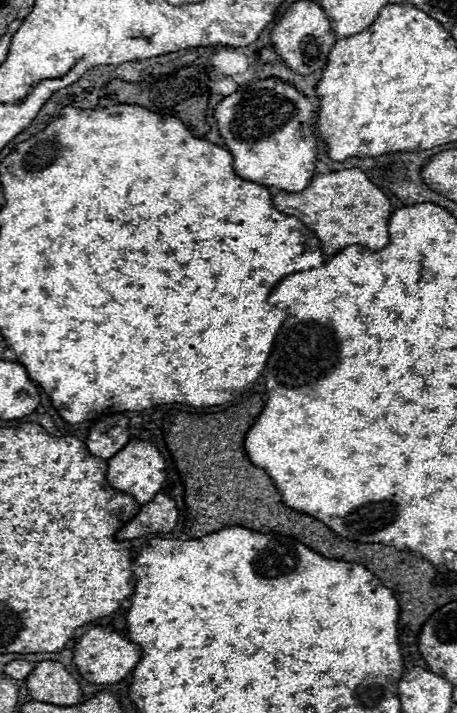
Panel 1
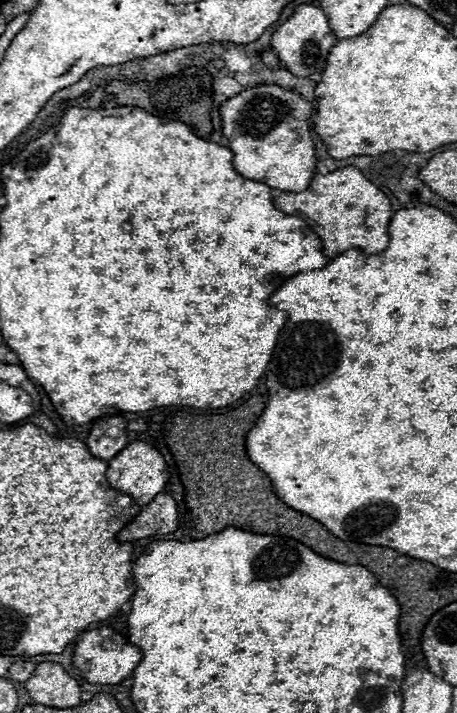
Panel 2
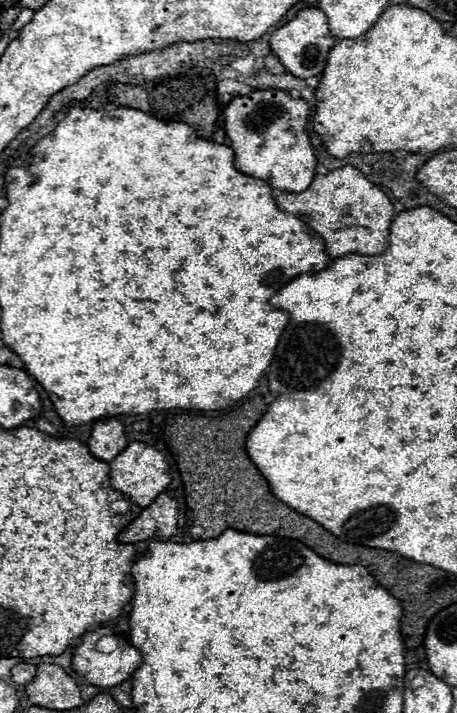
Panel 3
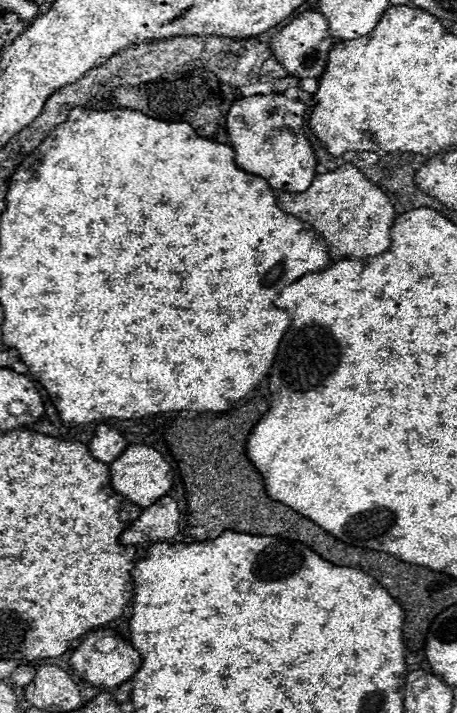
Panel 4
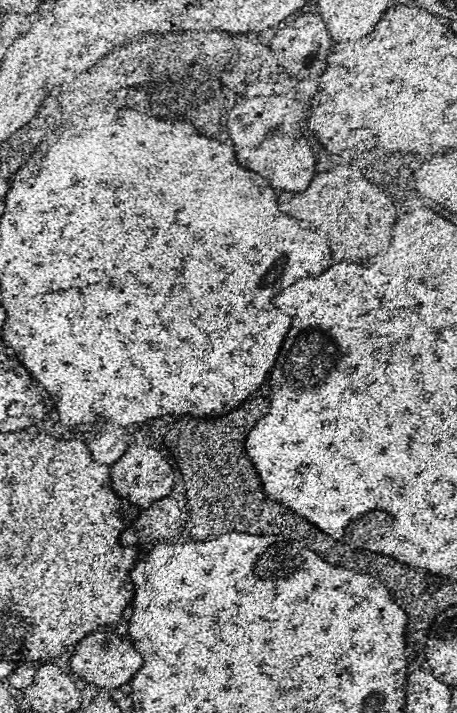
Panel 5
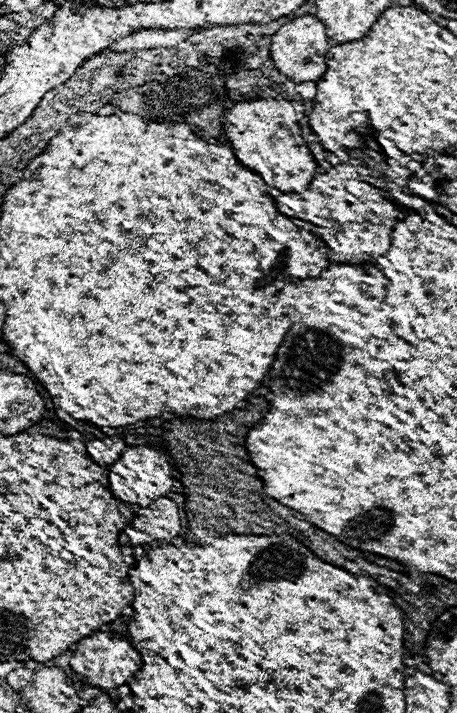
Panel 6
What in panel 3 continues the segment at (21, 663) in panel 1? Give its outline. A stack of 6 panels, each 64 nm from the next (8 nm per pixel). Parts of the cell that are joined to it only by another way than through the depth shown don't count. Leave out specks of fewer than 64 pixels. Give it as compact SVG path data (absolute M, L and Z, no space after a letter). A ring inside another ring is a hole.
M18 664L12 668L12 680L16 684L28 684L36 674L36 666L34 664Z

